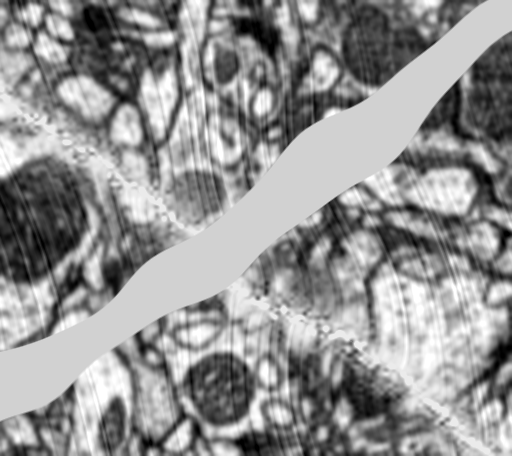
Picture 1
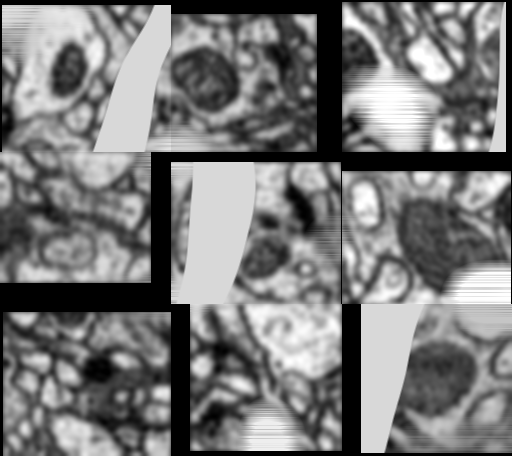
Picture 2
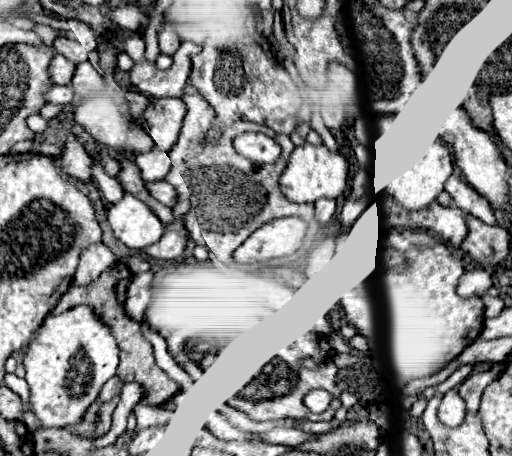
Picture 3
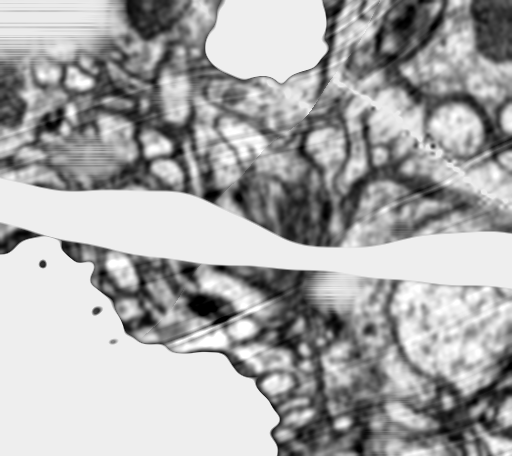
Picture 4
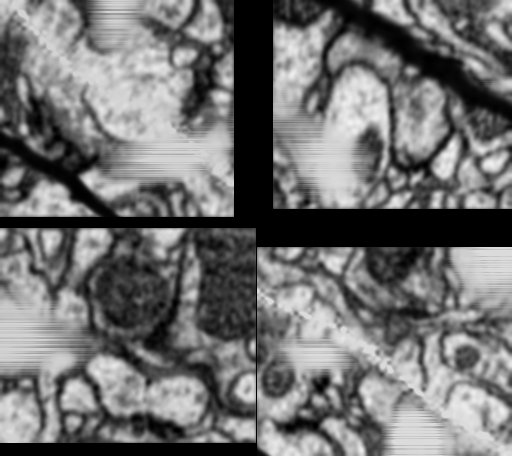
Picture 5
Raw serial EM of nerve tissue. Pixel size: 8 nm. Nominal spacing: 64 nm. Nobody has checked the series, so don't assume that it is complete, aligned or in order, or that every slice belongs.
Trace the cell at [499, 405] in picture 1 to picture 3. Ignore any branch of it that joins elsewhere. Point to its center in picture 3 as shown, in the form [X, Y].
[452, 412]

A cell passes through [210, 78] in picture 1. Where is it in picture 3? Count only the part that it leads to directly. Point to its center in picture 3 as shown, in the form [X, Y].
[240, 72]

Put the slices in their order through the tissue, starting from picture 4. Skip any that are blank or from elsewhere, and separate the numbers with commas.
4, 5, 1, 2, 3

